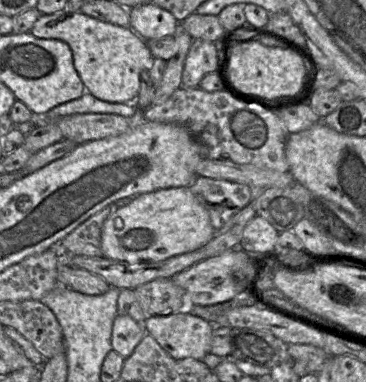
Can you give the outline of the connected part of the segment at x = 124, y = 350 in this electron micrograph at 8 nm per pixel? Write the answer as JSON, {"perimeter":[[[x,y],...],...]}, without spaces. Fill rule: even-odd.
{"perimeter":[[[118,314],[113,322],[112,349],[123,358],[129,357],[145,334],[144,322],[138,323],[128,315]]]}

